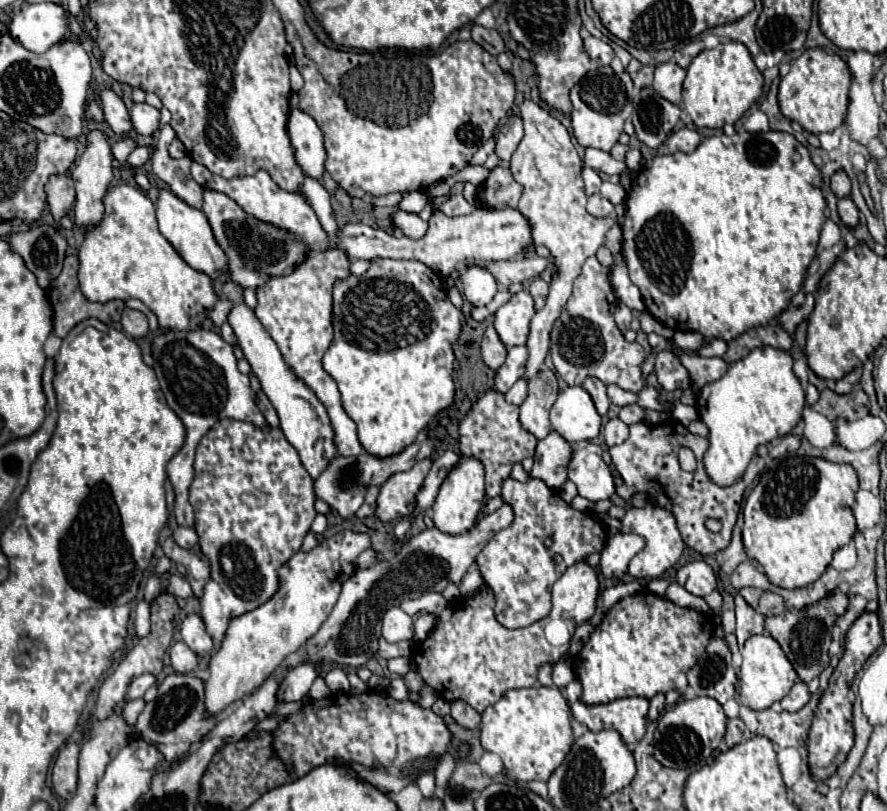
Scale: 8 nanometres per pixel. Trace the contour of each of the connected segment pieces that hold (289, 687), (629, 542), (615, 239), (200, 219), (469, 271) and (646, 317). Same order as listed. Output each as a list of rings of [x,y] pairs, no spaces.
[[[300,663],[296,667],[292,667],[292,671],[286,673],[286,677],[282,679],[276,699],[282,703],[290,703],[290,701],[302,701],[306,697],[306,693],[310,691],[314,679],[318,677],[318,665],[312,663]]]
[[[616,533],[612,535],[604,549],[602,549],[602,557],[600,557],[600,571],[604,577],[608,579],[620,579],[626,575],[628,571],[628,563],[630,559],[644,547],[644,539],[638,535],[624,535],[624,533]]]
[[[614,225],[608,231],[608,249],[612,251],[612,255],[616,255],[622,249],[622,231],[620,231],[618,225]]]
[[[158,189],[158,201],[156,201],[156,217],[158,217],[158,225],[160,225],[160,233],[174,245],[174,249],[184,257],[184,261],[194,267],[196,271],[208,273],[214,281],[218,279],[220,271],[228,267],[228,259],[224,255],[224,251],[220,249],[220,245],[214,241],[210,223],[206,221],[206,215],[184,203],[182,199],[178,199],[170,189]]]
[[[474,263],[468,265],[458,275],[458,279],[464,287],[464,297],[476,307],[490,303],[498,291],[498,281],[494,279],[494,275],[486,267],[480,267]]]
[[[642,313],[642,315],[640,315],[640,327],[642,327],[642,331],[646,331],[646,333],[658,331],[658,333],[664,335],[664,337],[672,337],[672,335],[674,335],[672,329],[666,329],[658,319],[650,317],[650,313]]]

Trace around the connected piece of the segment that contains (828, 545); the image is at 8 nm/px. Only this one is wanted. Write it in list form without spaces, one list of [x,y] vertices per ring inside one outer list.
[[[788,455],[762,473],[742,511],[744,525],[752,531],[752,545],[746,553],[760,563],[774,585],[784,589],[810,585],[826,571],[832,553],[850,543],[856,521],[844,501],[844,487],[856,491],[854,469],[818,457]]]

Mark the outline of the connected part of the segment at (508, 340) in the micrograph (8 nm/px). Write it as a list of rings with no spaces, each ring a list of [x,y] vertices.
[[[526,289],[512,295],[510,301],[494,313],[494,327],[506,347],[526,343],[528,327],[534,313],[534,299]]]

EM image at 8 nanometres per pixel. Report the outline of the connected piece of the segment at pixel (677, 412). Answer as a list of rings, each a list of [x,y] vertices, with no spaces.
[[[678,401],[678,403],[674,405],[672,417],[674,417],[676,421],[680,421],[682,425],[688,425],[690,421],[698,419],[698,411],[696,411],[696,407],[692,407],[692,405],[684,405],[684,403]]]

